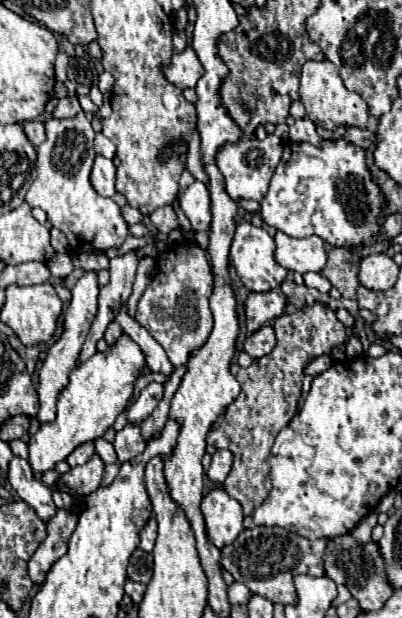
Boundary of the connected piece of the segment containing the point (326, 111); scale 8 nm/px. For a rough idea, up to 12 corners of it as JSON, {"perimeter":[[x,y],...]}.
{"perimeter":[[307,61],[299,99],[317,127],[367,127],[331,61]]}

